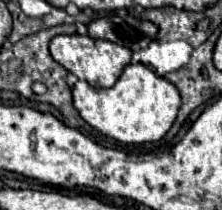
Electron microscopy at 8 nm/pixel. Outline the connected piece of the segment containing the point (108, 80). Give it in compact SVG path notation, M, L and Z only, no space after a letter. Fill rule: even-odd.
M60 34L60 36L52 38L50 54L68 72L78 76L78 80L84 80L98 88L112 88L132 58L132 50L126 46L108 42L108 40L96 40L90 36L80 36L80 34L72 34L72 36Z

